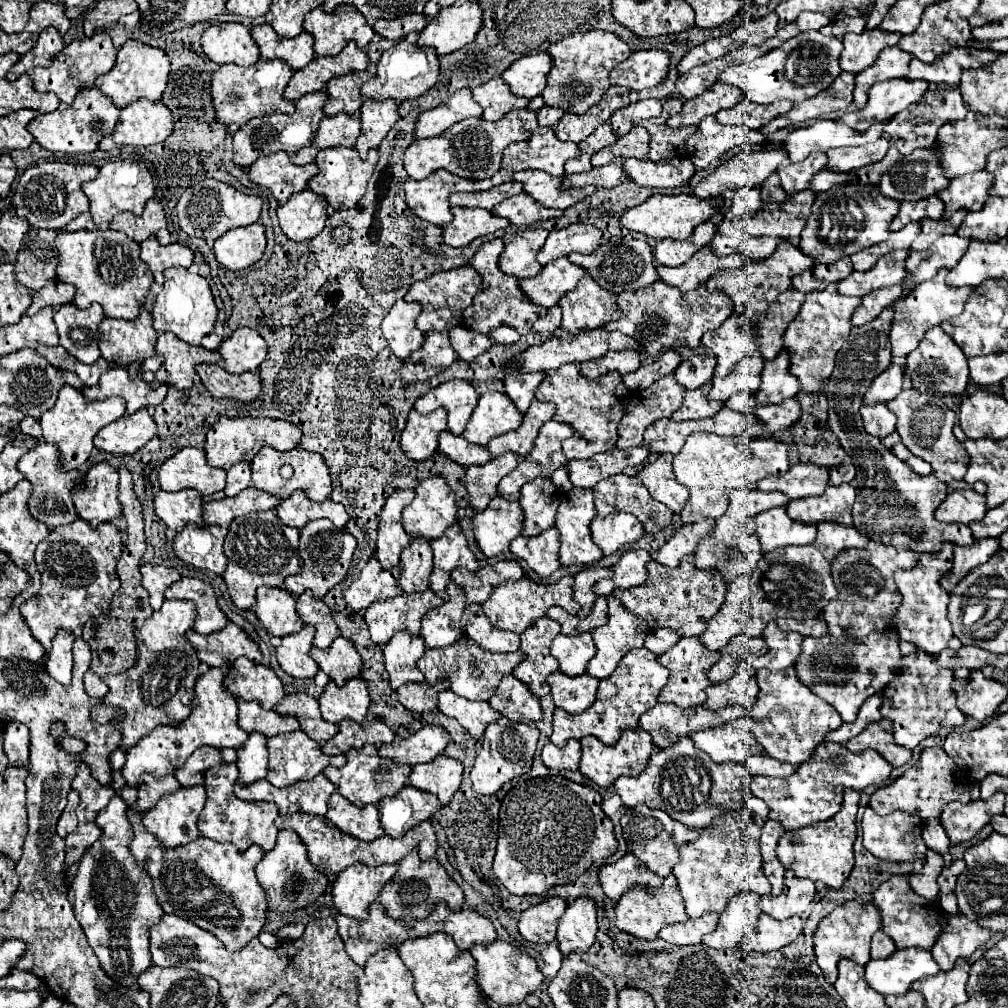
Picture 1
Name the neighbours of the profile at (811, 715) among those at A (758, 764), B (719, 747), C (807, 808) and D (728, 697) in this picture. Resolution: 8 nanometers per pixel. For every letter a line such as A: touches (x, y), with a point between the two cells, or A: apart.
A: touches (780, 760)
B: touches (755, 735)
C: touches (810, 754)
D: touches (757, 693)

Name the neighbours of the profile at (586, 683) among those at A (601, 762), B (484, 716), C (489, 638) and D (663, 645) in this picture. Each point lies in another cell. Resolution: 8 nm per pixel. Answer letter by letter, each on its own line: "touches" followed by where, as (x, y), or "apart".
A: apart
B: apart
C: apart
D: apart

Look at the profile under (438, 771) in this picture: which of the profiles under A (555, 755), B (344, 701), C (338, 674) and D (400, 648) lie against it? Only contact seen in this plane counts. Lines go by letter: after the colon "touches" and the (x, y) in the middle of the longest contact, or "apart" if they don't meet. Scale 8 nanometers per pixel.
A: apart
B: apart
C: apart
D: apart

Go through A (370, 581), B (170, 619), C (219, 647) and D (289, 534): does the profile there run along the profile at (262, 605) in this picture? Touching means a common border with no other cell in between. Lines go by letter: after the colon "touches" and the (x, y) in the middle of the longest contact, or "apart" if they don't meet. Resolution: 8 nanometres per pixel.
A: apart
B: apart
C: apart
D: touches (267, 586)

